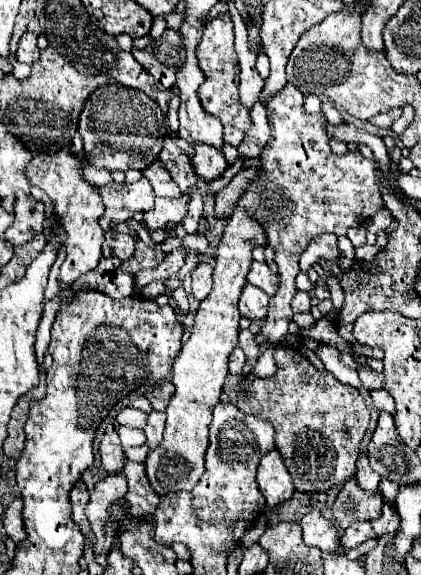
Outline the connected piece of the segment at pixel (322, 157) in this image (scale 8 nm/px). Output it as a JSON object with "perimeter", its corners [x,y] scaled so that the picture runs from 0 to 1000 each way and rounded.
{"perimeter":[[[679,148],[637,176],[646,238],[618,270],[618,308],[565,350],[565,360],[589,363],[589,370],[627,391],[637,426],[656,437],[651,454],[660,461],[665,503],[641,517],[637,551],[622,569],[622,583],[637,586],[637,597],[660,597],[684,583],[684,565],[698,548],[689,534],[703,510],[698,485],[713,475],[708,450],[736,416],[765,405],[793,405],[798,412],[822,409],[831,395],[860,391],[912,360],[893,322],[888,278],[865,277],[850,261],[793,270],[770,228],[770,200],[727,197],[717,179],[722,165],[698,148]]]}

